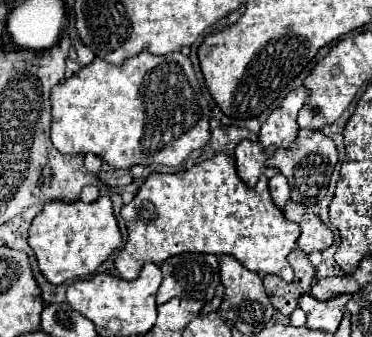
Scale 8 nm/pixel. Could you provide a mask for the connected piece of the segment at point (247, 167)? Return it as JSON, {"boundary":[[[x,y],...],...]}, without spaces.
{"boundary":[[[241,140],[235,148],[235,164],[237,164],[237,174],[247,186],[255,186],[257,178],[263,172],[265,166],[265,152],[259,142],[253,140]]]}

